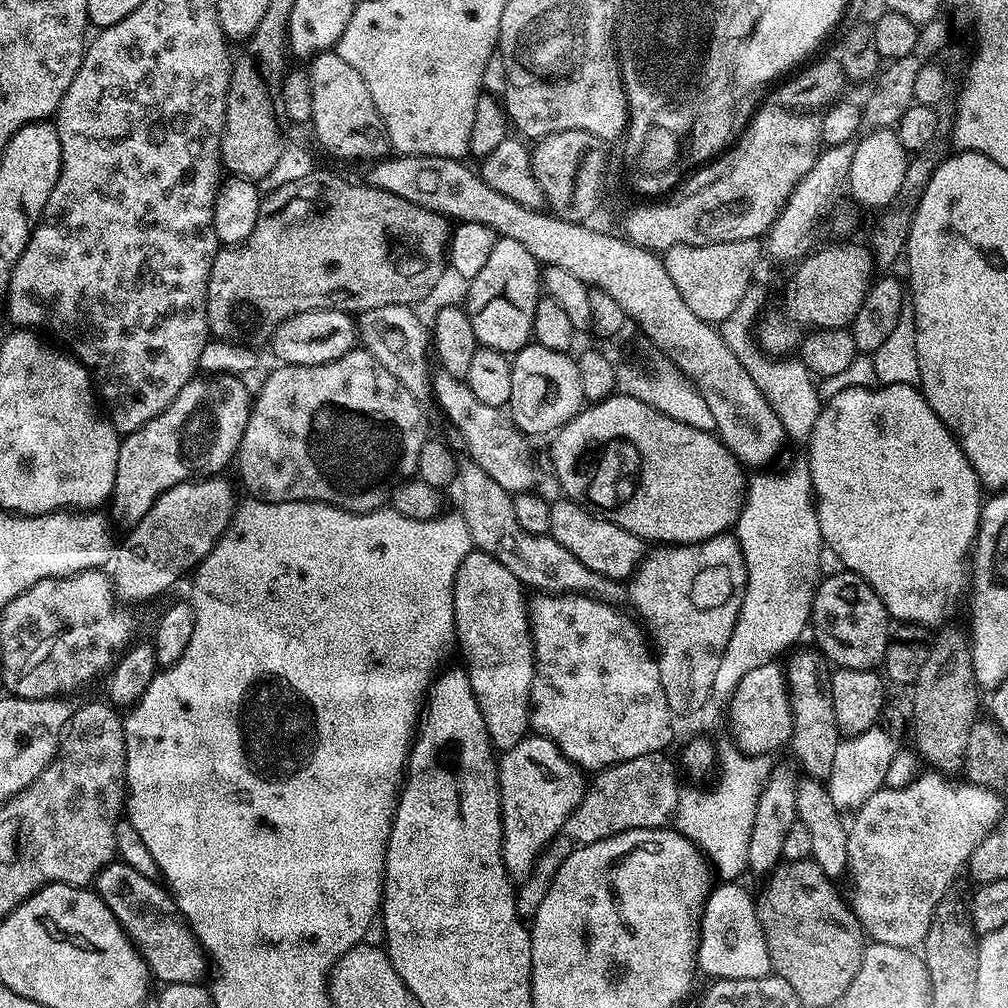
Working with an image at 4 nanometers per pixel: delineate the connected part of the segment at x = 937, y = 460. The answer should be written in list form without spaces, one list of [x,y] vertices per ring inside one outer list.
[[[886,384],[871,388],[851,388],[842,390],[821,407],[818,422],[814,422],[812,435],[806,441],[808,457],[806,463],[812,476],[812,491],[818,497],[816,513],[820,523],[820,533],[827,551],[832,551],[841,560],[843,567],[856,576],[861,576],[884,604],[889,617],[893,621],[916,624],[931,630],[944,624],[960,608],[960,599],[965,599],[970,588],[970,553],[976,542],[976,531],[980,525],[980,509],[982,507],[982,485],[980,476],[974,466],[966,458],[959,440],[944,425],[942,418],[934,414],[932,407],[926,402],[924,393],[919,387],[910,384]]]

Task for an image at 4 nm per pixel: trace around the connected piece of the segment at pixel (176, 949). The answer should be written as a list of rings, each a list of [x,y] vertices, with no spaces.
[[[113,862],[97,874],[94,891],[102,898],[102,902],[106,902],[106,906],[110,906],[110,914],[114,914],[147,964],[149,973],[155,979],[157,976],[161,985],[195,984],[203,981],[206,953],[185,922],[172,893],[163,883],[155,884],[156,882],[151,876],[138,874],[134,866]]]

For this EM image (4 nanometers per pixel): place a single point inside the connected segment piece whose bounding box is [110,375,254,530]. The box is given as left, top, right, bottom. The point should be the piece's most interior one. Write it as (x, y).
(200, 432)

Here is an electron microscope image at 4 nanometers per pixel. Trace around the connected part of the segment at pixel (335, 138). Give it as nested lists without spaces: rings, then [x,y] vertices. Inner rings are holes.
[[[318,52],[311,57],[306,71],[312,95],[310,127],[326,148],[340,148],[344,154],[364,156],[368,148],[382,140],[382,121],[374,106],[374,98],[358,70],[335,52]]]

